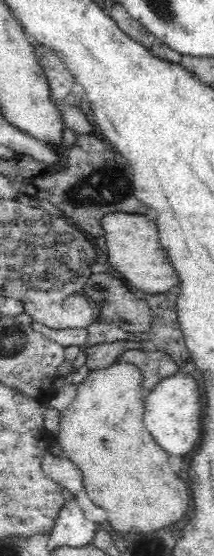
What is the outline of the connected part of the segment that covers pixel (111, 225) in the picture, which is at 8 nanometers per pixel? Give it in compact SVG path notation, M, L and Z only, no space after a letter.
M114 212L100 218L100 227L106 239L108 264L120 274L123 282L149 295L162 294L179 284L178 275L159 241L156 220L147 220L141 214Z

